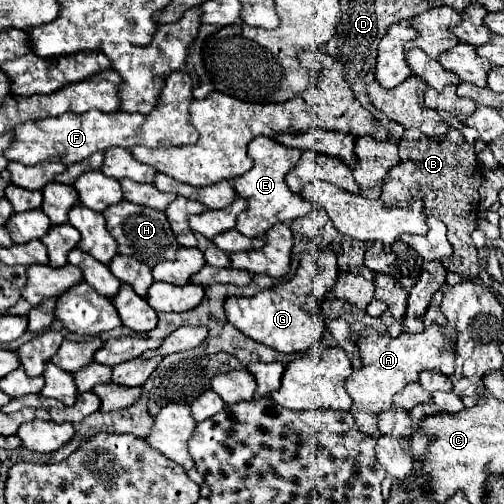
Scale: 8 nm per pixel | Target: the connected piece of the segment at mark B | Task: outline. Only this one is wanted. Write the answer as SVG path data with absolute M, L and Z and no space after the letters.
M406 129L398 147L400 165L388 171L380 199L384 199L384 203L412 203L420 199L424 203L426 215L448 223L448 241L452 243L454 253L452 259L446 259L446 267L464 275L464 279L476 277L479 269L478 251L470 241L470 233L474 229L474 223L478 221L476 207L480 203L478 187L482 181L482 171L474 147L468 145L456 129L450 129L440 137L426 137L422 135L422 131Z

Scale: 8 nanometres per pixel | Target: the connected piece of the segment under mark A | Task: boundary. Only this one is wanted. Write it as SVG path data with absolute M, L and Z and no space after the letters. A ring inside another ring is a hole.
M432 323L422 333L400 333L398 337L392 337L390 333L382 335L372 327L364 327L360 331L360 341L356 343L362 357L362 369L354 371L346 381L346 391L354 401L350 413L354 415L360 431L372 437L380 437L380 431L376 427L378 415L392 403L390 399L394 393L402 391L404 385L416 383L420 379L422 369L436 369L444 375L452 375L456 361L454 343L456 341L446 335L444 327L438 323Z

